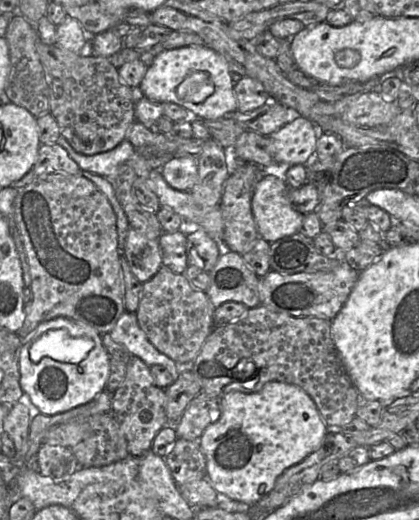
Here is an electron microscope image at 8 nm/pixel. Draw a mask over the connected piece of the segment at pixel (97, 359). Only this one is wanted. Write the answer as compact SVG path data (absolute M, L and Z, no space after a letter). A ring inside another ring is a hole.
M57 317L43 321L22 340L18 352L20 385L42 414L54 415L69 411L90 402L106 389L110 374L110 355L102 342L102 334L87 324L76 324L75 321L67 317ZM61 328L68 329L72 335L92 341L92 350L78 364L61 362L50 357L43 357L40 361L33 362L30 358L30 349L33 342L46 331Z

